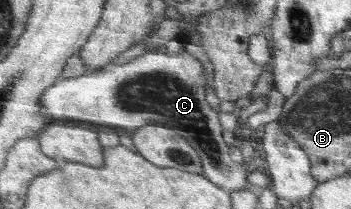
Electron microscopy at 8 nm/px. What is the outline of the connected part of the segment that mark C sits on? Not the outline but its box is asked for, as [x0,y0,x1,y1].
[42,48,249,191]

